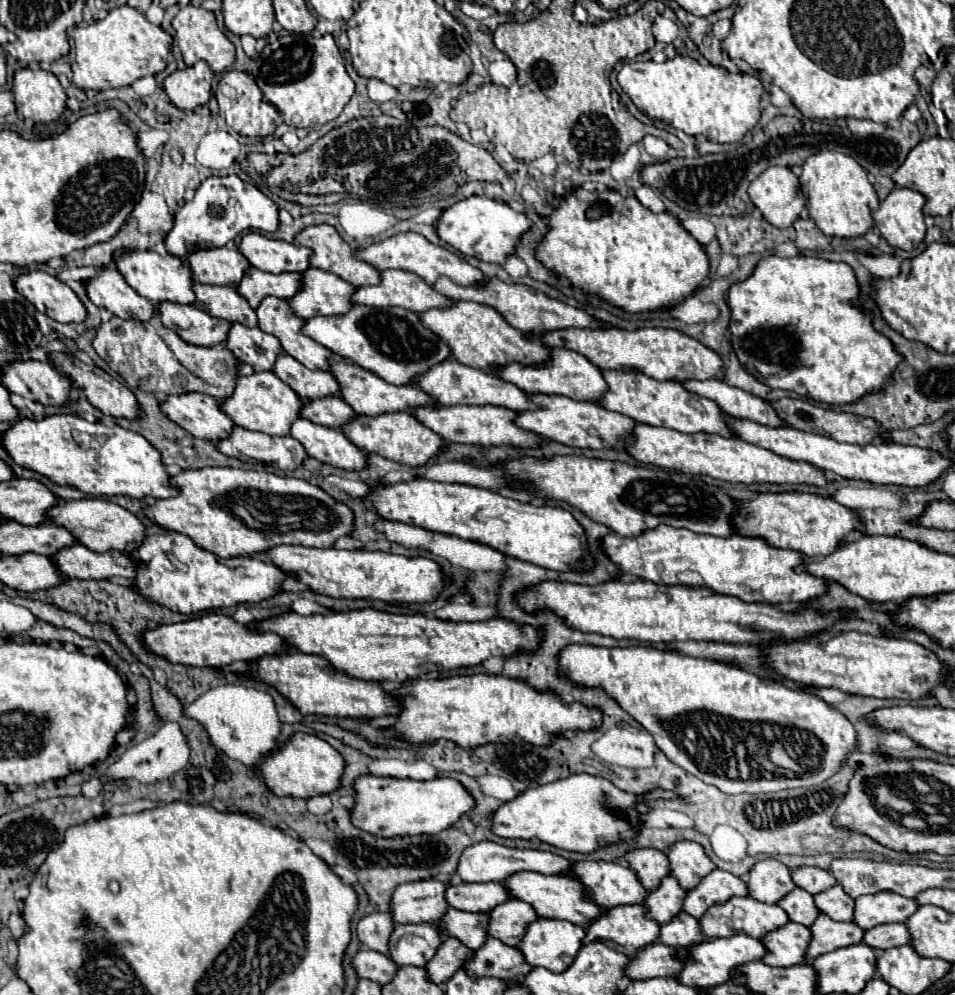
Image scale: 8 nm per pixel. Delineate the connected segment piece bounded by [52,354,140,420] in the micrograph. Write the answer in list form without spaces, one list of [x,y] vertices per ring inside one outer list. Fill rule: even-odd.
[[[58,354],[58,356],[52,356],[52,364],[56,368],[62,368],[62,372],[66,372],[72,380],[74,380],[74,388],[82,390],[86,394],[86,398],[90,400],[92,406],[96,406],[98,410],[102,410],[104,414],[108,416],[114,416],[114,418],[126,418],[126,420],[140,420],[140,406],[138,406],[138,400],[134,396],[134,392],[120,384],[116,378],[112,378],[108,372],[96,368],[96,366],[90,366],[90,364],[84,364],[82,360],[74,358],[74,356],[68,356],[68,354]]]

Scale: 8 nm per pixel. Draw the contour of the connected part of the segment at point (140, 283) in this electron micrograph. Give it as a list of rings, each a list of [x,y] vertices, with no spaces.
[[[136,250],[136,252],[120,252],[116,258],[116,266],[126,276],[126,282],[144,298],[154,304],[160,302],[176,302],[176,304],[198,304],[194,296],[194,278],[192,268],[178,256],[160,256],[152,250]]]

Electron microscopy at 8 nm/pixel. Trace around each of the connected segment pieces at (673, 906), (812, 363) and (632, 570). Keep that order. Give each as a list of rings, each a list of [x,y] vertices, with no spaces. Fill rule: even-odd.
[[[668,876],[662,880],[662,888],[650,892],[646,898],[646,908],[650,908],[650,916],[658,920],[658,924],[670,922],[674,916],[678,916],[682,910],[682,902],[686,898],[686,890],[680,888],[678,880]]]
[[[808,256],[762,258],[752,276],[734,284],[728,292],[732,310],[732,346],[740,364],[770,388],[792,390],[798,396],[826,404],[854,404],[868,392],[880,392],[896,366],[904,362],[904,356],[872,326],[872,318],[854,304],[858,294],[860,288],[854,270],[844,262]]]
[[[654,528],[654,532],[644,532],[642,536],[622,538],[610,534],[604,538],[604,550],[610,554],[612,562],[618,564],[624,574],[650,580],[654,584],[680,584],[678,574],[684,570],[694,570],[704,578],[704,584],[726,596],[738,596],[746,602],[798,602],[816,600],[828,592],[828,582],[816,578],[810,572],[796,572],[796,566],[806,562],[806,556],[796,550],[782,550],[770,546],[764,538],[746,538],[746,536],[702,536],[686,528]]]

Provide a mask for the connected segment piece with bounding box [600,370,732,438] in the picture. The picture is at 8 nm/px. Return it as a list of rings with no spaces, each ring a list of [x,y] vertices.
[[[604,370],[604,376],[610,388],[610,392],[606,392],[606,396],[600,400],[604,408],[610,408],[614,412],[630,416],[636,422],[650,426],[674,428],[686,434],[708,432],[732,438],[732,432],[728,428],[728,416],[720,410],[720,406],[708,398],[688,392],[680,382],[660,382],[642,372],[624,372],[624,370]]]

